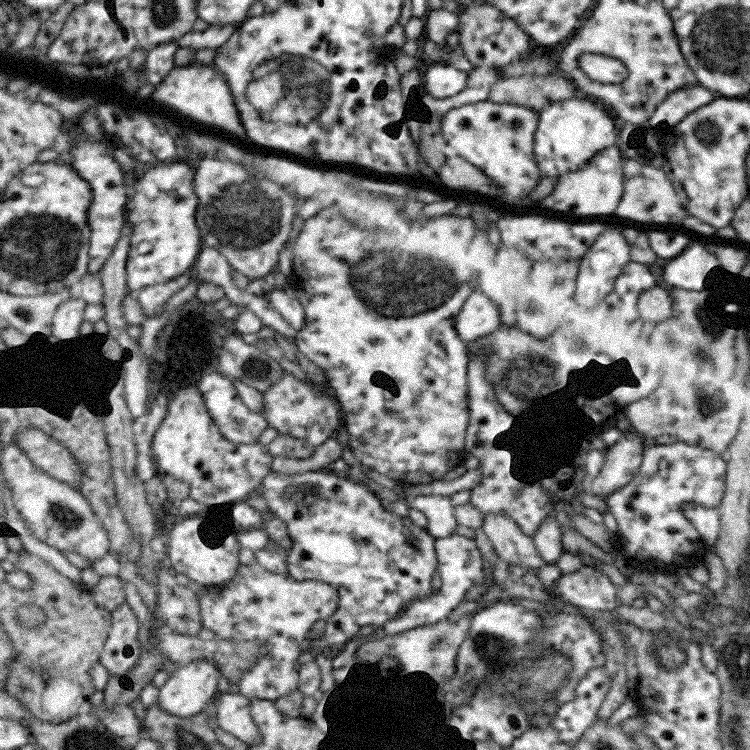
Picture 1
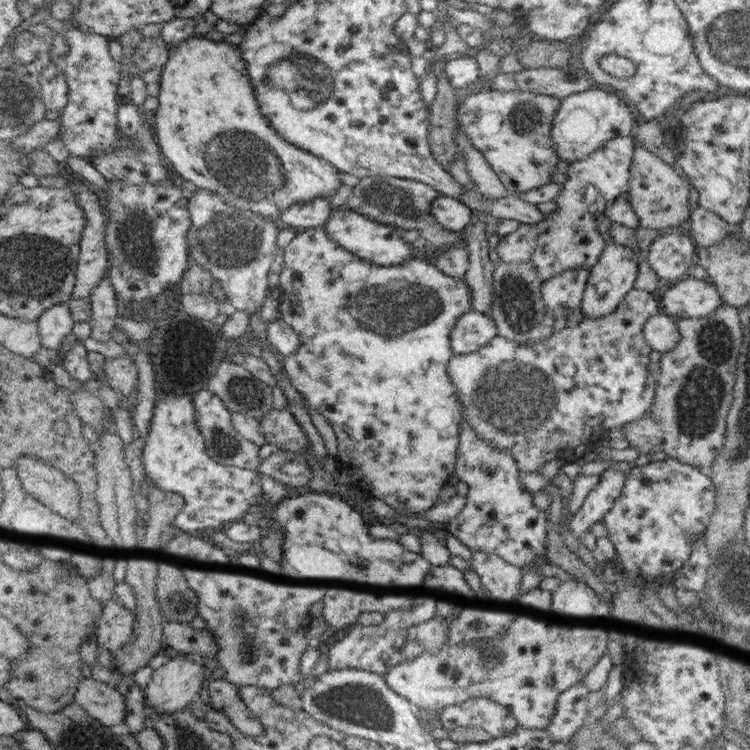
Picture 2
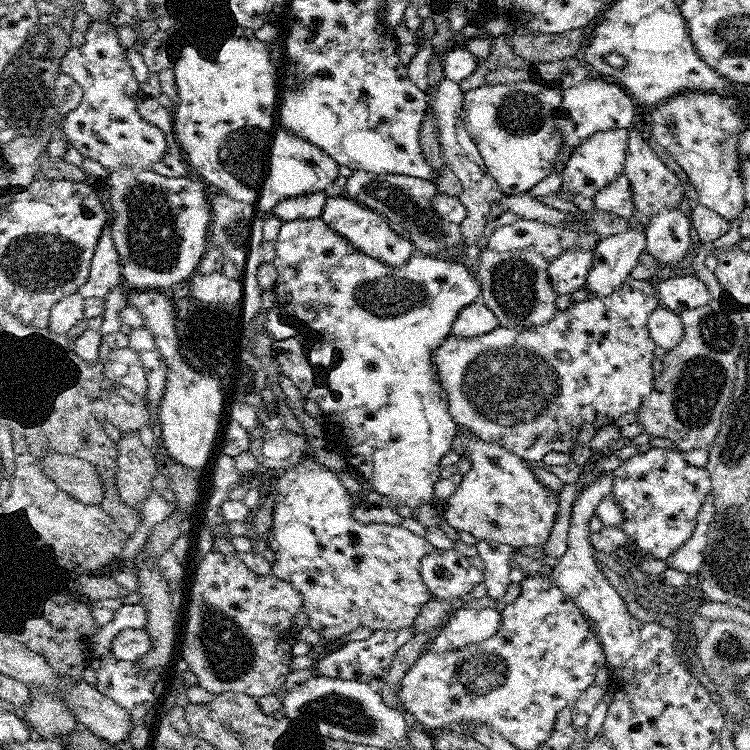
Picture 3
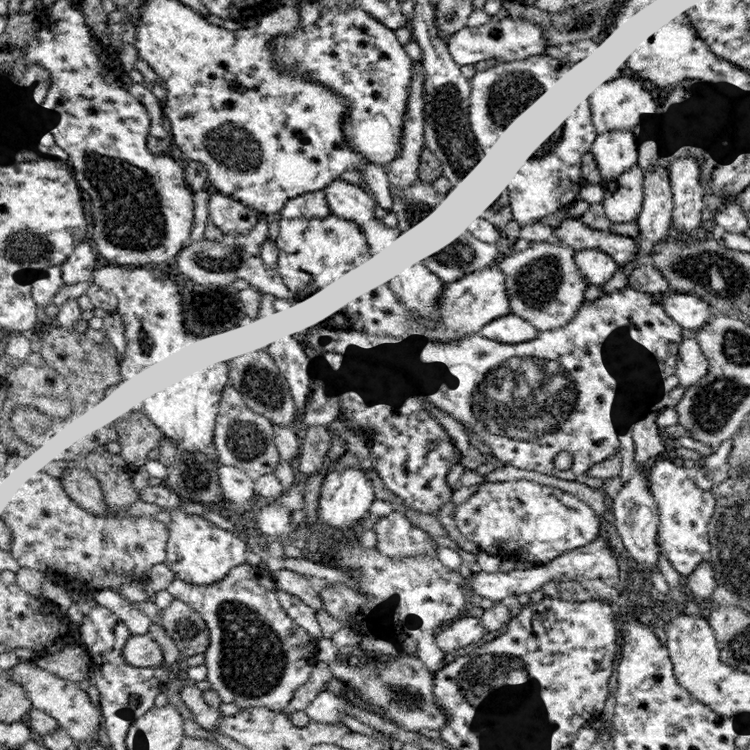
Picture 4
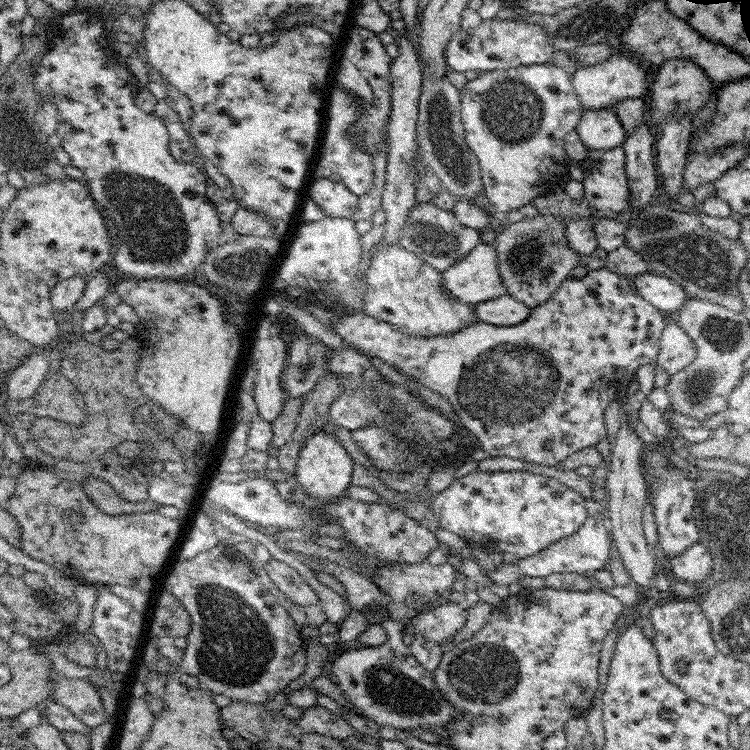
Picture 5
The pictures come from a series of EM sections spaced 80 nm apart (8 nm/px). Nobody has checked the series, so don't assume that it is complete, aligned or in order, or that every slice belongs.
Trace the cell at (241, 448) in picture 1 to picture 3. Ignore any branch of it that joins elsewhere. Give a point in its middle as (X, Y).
(195, 428)

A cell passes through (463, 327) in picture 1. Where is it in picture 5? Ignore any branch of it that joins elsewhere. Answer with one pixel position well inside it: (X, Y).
(505, 310)

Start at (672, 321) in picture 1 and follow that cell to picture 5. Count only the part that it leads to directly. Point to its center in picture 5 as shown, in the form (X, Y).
(724, 340)

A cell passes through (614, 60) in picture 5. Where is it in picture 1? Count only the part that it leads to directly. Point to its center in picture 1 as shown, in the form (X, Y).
(571, 133)

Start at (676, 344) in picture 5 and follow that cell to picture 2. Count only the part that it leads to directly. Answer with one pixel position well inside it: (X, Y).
(662, 332)

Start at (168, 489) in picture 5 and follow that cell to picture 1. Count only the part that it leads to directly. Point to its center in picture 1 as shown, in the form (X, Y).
(207, 554)

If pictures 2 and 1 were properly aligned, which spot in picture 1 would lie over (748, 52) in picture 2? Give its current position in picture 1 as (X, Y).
(739, 54)

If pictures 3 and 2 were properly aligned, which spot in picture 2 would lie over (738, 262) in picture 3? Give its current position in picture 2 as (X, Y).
(740, 269)

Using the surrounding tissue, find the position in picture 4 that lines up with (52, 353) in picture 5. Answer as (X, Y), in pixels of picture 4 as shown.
(33, 338)

